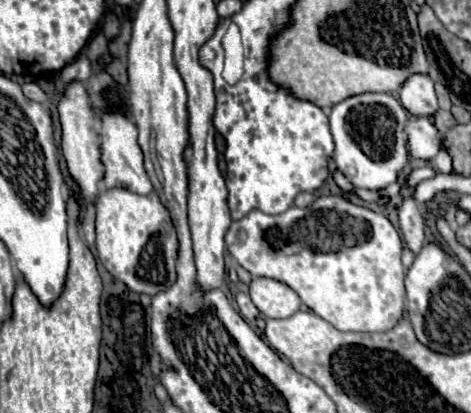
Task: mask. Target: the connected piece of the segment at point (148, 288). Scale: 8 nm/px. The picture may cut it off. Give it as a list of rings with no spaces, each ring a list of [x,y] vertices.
[[[108,189],[96,201],[96,249],[102,265],[130,291],[158,295],[170,289],[176,275],[178,235],[170,211],[160,203],[158,193],[138,195],[126,189]]]

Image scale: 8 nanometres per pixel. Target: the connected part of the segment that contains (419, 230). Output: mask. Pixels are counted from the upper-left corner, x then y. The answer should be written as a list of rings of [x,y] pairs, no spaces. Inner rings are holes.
[[[404,199],[398,213],[398,221],[400,221],[400,229],[406,245],[412,249],[412,253],[420,253],[426,235],[424,235],[424,219],[414,199]]]

